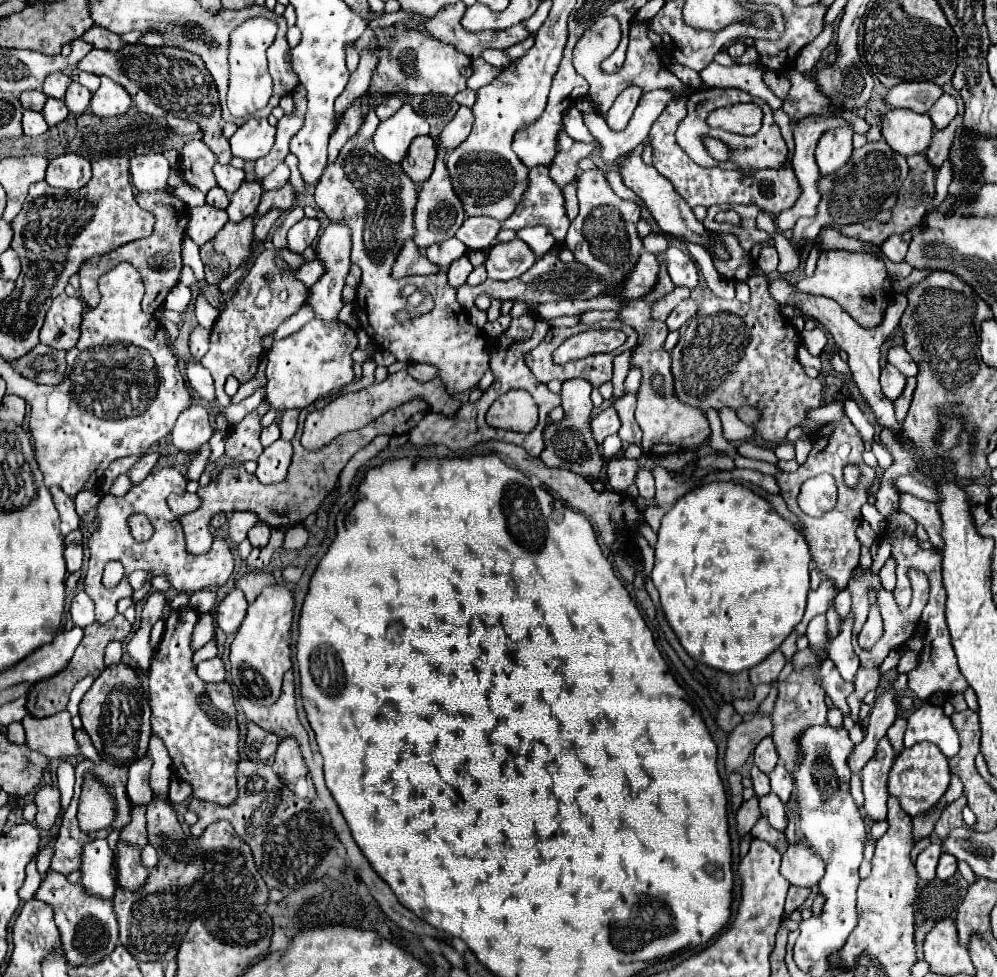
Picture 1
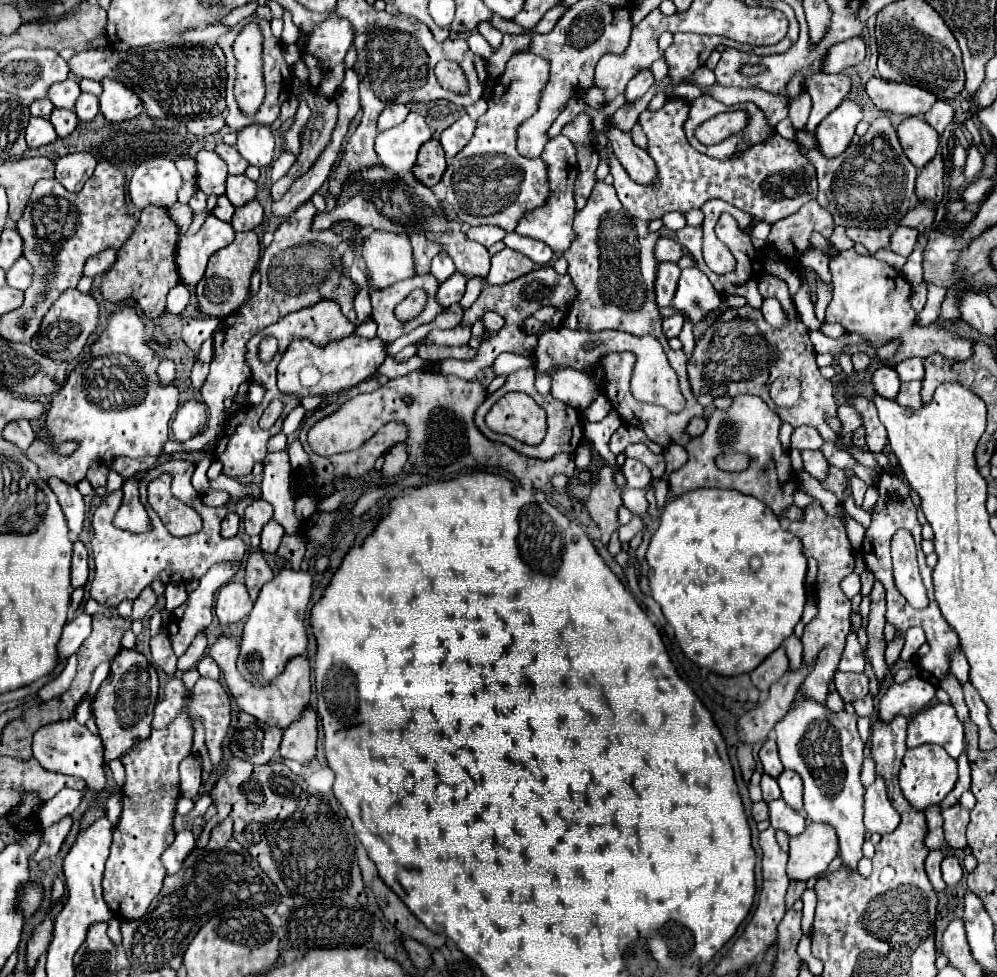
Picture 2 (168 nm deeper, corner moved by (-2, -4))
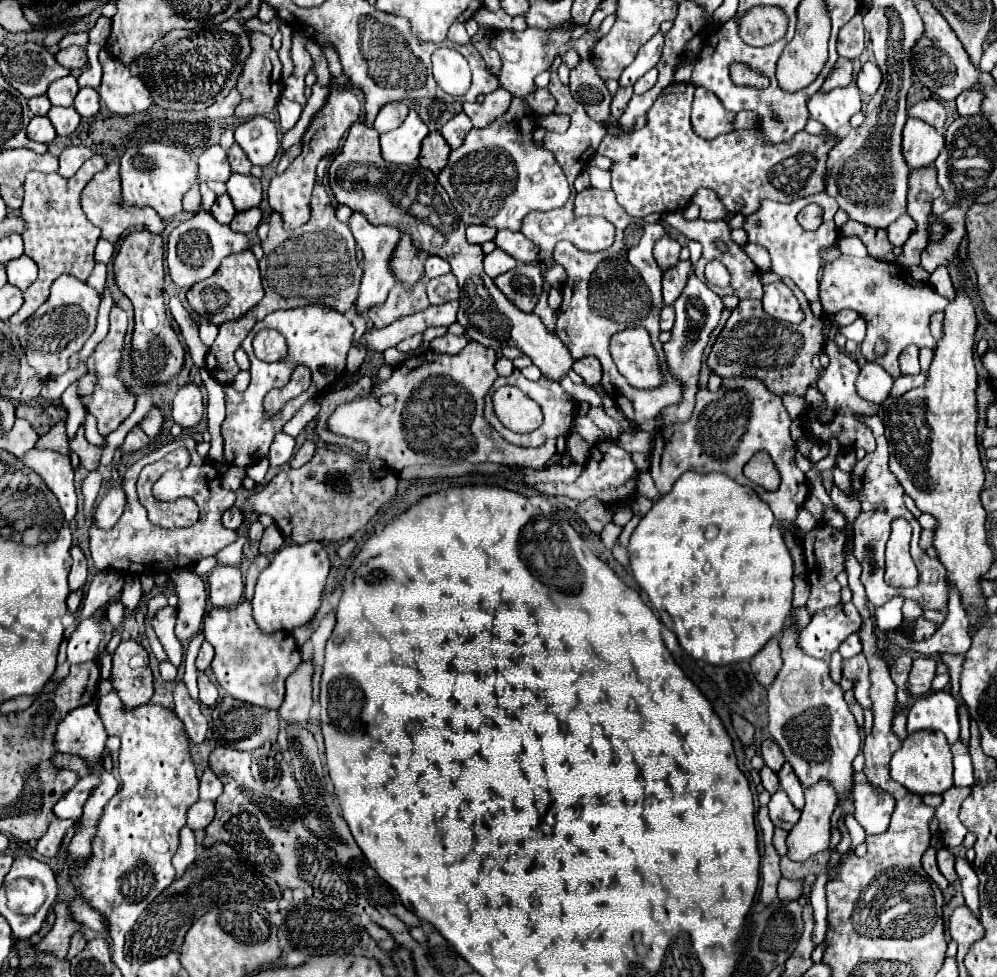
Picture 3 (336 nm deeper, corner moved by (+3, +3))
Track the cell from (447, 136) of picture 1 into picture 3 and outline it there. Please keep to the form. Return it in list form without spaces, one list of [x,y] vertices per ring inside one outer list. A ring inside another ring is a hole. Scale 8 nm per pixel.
[[[459,113],[459,115],[455,115],[451,121],[447,121],[443,127],[441,127],[441,135],[445,137],[445,141],[449,143],[449,147],[451,149],[457,149],[461,143],[463,143],[463,139],[465,139],[465,135],[471,131],[471,121],[469,121],[469,117],[465,115],[465,113]]]

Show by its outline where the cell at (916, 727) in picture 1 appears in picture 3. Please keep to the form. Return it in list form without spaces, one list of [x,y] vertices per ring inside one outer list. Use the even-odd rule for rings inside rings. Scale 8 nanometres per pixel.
[[[933,691],[919,697],[907,711],[907,733],[915,731],[941,731],[949,745],[959,739],[959,717],[957,701],[949,691]]]

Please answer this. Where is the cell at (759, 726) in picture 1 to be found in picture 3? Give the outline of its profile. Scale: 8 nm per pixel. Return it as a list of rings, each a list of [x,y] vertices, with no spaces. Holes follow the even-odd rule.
[[[839,603],[833,609],[825,609],[821,613],[815,613],[811,617],[811,623],[801,629],[797,645],[803,653],[815,659],[829,659],[831,653],[835,653],[849,637],[851,633],[857,633],[861,627],[861,617],[853,603]]]

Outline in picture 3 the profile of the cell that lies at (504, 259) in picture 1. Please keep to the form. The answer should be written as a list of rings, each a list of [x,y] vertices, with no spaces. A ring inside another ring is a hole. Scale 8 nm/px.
[[[495,249],[493,253],[485,255],[483,265],[485,265],[485,273],[487,273],[489,277],[493,277],[493,279],[495,279],[497,275],[501,275],[501,273],[507,273],[507,271],[515,269],[517,261],[515,261],[509,253],[505,253],[503,249]]]

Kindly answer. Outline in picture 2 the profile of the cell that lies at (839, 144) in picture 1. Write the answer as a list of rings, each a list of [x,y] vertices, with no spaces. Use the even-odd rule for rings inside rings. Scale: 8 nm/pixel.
[[[846,98],[816,128],[816,138],[818,138],[818,144],[820,144],[820,152],[824,156],[842,154],[848,148],[848,144],[854,136],[854,128],[860,120],[862,120],[860,104]]]

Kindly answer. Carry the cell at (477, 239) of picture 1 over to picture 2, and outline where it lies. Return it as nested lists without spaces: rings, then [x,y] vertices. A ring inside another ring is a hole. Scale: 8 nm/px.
[[[476,226],[476,228],[470,228],[466,232],[466,236],[470,240],[474,240],[474,242],[486,246],[486,248],[490,248],[492,244],[500,242],[506,236],[506,232],[502,228],[498,228],[498,226]]]

